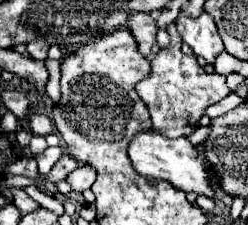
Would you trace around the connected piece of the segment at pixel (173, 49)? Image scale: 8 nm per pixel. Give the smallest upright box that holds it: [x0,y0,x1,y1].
[136,21,230,139]

